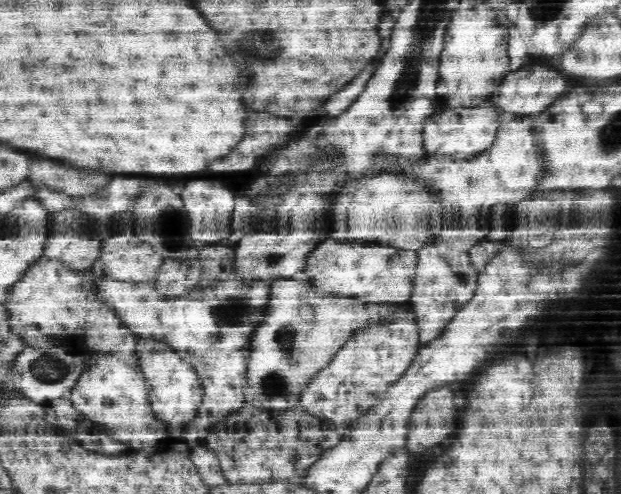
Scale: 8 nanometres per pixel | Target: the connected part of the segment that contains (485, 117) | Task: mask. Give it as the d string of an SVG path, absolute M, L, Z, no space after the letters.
M492 106L488 108L446 108L440 114L428 116L424 122L424 150L430 154L440 154L440 156L450 156L454 160L474 156L476 152L488 148L492 140L496 138L496 130L500 126L500 112L496 112Z

